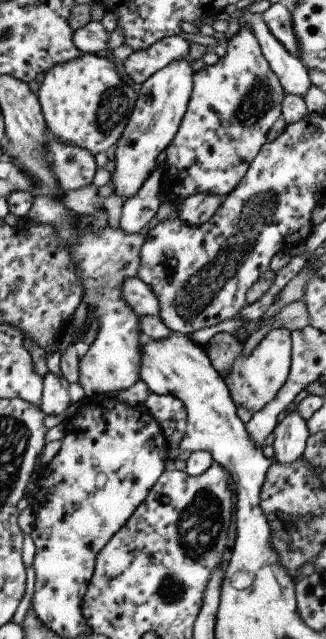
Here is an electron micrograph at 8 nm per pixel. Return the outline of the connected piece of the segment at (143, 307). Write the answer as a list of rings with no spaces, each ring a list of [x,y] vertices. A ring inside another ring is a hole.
[[[132,277],[122,285],[122,298],[139,317],[159,317],[155,294],[139,278]]]

